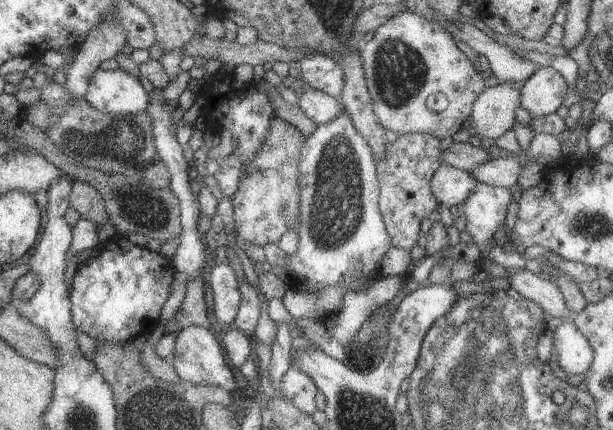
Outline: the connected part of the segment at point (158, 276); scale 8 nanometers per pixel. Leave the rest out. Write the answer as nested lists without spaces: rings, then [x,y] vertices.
[[[115,235],[102,243],[97,249],[97,256],[85,264],[79,264],[73,284],[70,300],[73,324],[78,332],[84,332],[93,340],[113,342],[119,345],[148,336],[158,328],[161,310],[171,292],[176,268],[173,261],[160,253],[151,252],[146,247],[131,243],[127,237]]]

